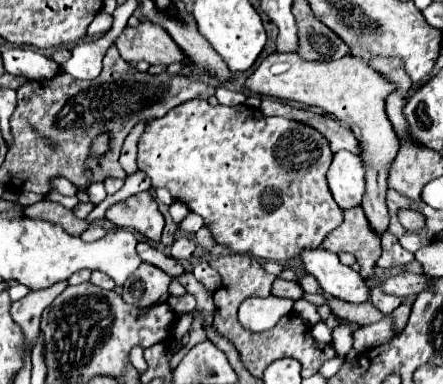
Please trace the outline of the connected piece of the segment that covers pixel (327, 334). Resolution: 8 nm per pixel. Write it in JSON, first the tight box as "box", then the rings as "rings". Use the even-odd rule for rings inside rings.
{"box":[311,321,333,345],"rings":[[[319,321],[319,323],[315,323],[315,325],[311,327],[311,335],[313,335],[315,341],[319,341],[319,343],[325,343],[325,345],[331,345],[331,343],[333,343],[331,329],[329,329],[323,321]]]}

